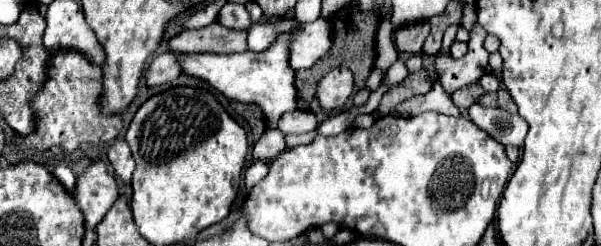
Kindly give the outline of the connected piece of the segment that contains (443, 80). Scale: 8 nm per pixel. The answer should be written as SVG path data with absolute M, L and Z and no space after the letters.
M476 21L470 29L468 53L462 59L452 59L448 49L442 49L436 55L436 77L446 93L454 93L456 89L478 83L478 79L488 71L488 51L484 49L486 31Z

